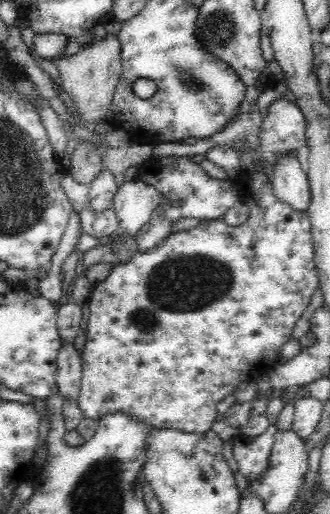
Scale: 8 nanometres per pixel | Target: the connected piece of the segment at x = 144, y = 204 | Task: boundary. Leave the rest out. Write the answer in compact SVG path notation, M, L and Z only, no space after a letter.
M125 181L118 188L113 207L119 219L119 235L136 235L138 230L151 219L161 202L160 192L152 185L140 181Z

